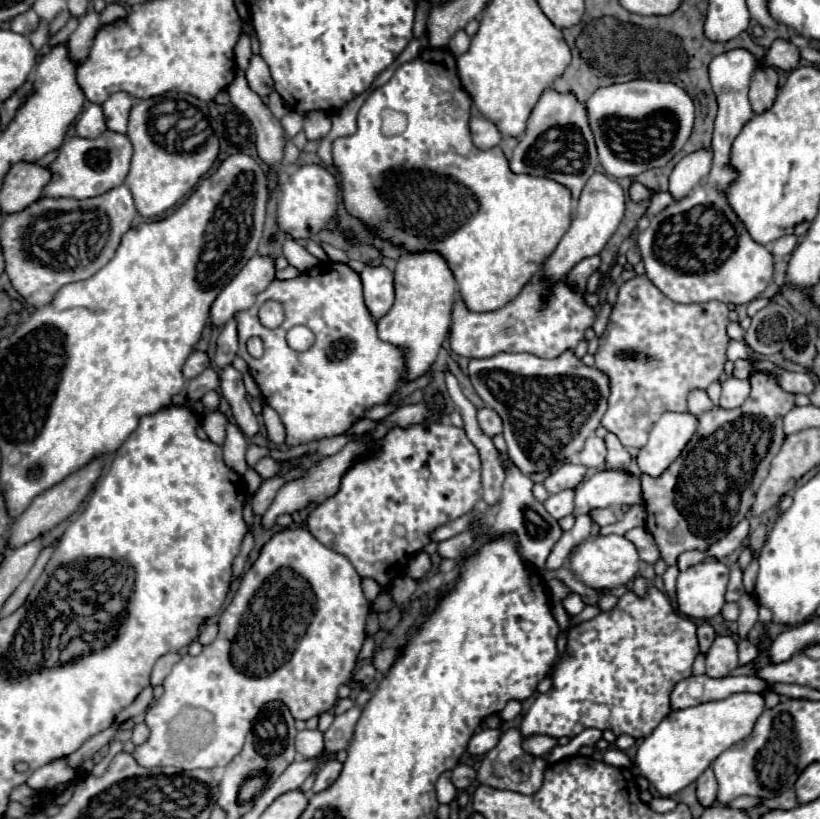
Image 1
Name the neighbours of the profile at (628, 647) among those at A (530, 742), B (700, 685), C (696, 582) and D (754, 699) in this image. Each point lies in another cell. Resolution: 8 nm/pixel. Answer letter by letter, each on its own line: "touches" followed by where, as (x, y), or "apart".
A: touches (541, 734)
B: touches (673, 689)
C: touches (686, 616)
D: touches (656, 726)

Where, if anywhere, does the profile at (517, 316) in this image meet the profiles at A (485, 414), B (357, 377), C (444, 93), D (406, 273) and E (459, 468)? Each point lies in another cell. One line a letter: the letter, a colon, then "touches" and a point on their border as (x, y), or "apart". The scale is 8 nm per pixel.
A: apart
B: apart
C: touches (496, 308)
D: touches (450, 318)
E: apart

